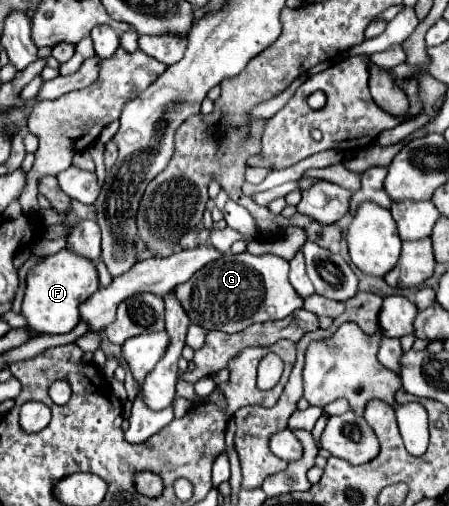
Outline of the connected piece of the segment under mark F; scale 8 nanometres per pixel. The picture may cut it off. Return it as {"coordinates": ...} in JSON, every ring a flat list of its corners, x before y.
{"coordinates":[[61,249,59,253,39,261,27,273,27,291,23,299,21,313,27,317,29,329,37,333,69,333,81,319,79,319,79,303,89,299,99,289,99,275,95,263,75,255,69,249]]}

